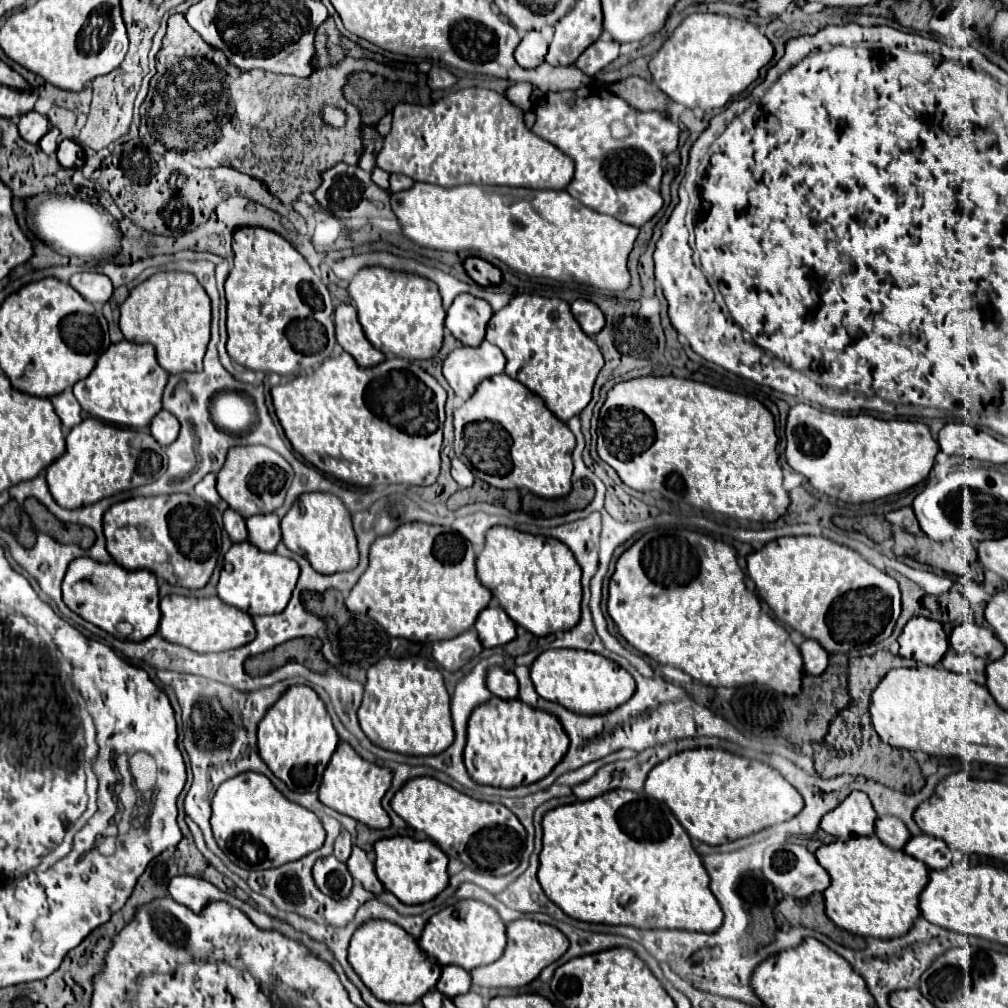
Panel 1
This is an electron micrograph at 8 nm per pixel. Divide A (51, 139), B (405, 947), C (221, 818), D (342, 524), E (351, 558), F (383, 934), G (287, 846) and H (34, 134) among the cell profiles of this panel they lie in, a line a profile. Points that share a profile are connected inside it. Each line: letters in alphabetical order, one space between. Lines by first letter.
A
B F
C G
D E
H

